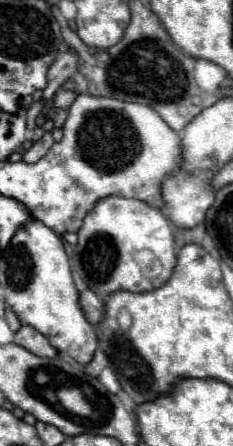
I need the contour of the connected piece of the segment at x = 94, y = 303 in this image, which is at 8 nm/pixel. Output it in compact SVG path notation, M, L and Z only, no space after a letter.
M92 290L80 292L80 304L86 312L86 318L92 324L98 324L98 320L102 320L102 304L106 304L106 302L98 294L94 294Z

